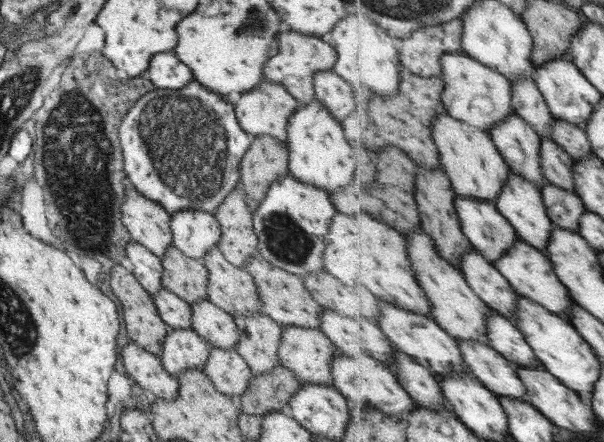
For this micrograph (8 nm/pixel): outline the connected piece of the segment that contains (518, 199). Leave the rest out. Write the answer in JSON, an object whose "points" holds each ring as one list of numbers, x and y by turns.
{"points":[[510,172,510,178,506,182,504,190,495,200,495,204,499,211,509,219,510,224,514,226,522,240,534,245,534,248,538,248,540,252,544,252,549,256,550,236,555,224,548,216,543,191,534,182,526,180,524,176,520,176,516,172]]}

